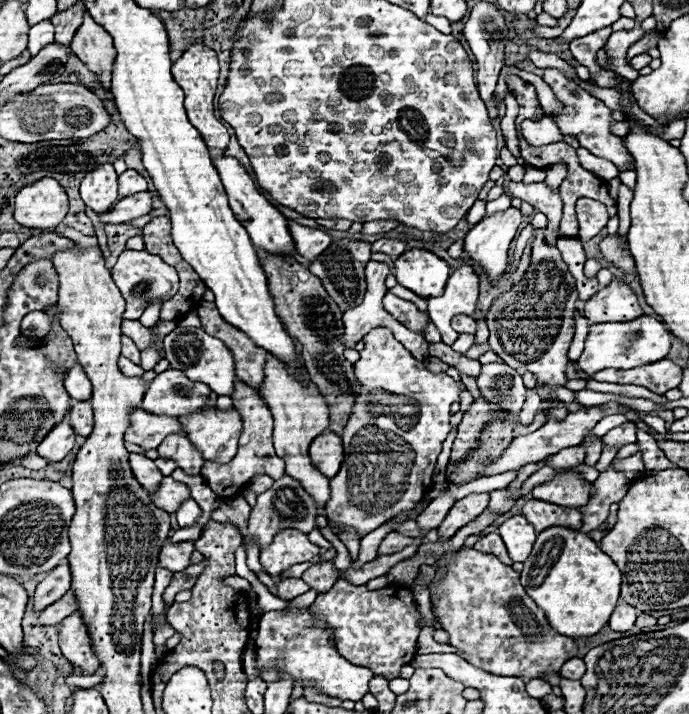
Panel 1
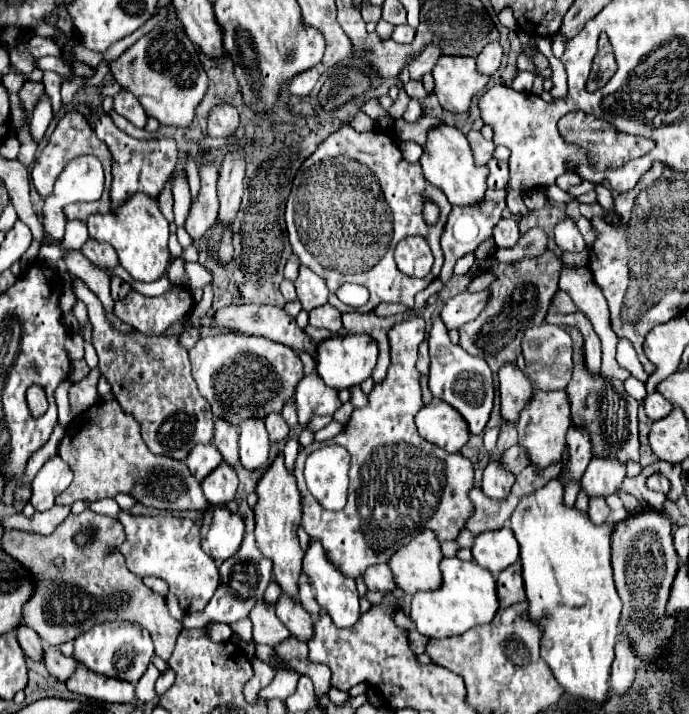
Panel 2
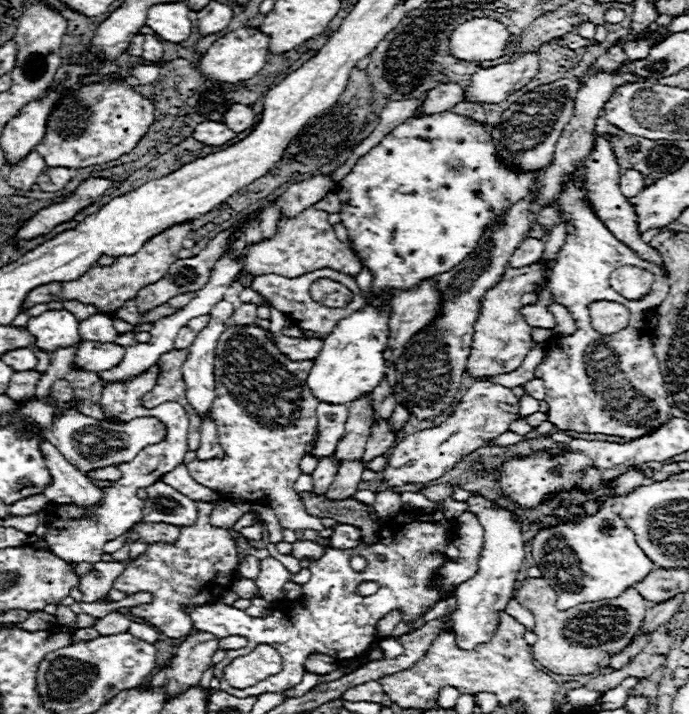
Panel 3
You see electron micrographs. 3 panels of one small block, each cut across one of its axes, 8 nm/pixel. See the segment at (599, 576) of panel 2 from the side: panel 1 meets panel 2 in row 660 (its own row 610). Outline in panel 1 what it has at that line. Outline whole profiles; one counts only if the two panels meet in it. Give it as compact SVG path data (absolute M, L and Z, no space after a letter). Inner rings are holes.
M552 526L538 534L532 554L524 562L522 586L546 612L550 626L564 636L594 636L610 620L620 598L622 574L600 546L580 530Z

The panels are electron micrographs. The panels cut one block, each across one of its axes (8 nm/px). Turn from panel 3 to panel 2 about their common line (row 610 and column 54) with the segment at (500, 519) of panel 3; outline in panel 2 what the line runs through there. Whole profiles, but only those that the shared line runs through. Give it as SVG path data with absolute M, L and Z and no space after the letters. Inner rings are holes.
M56 454L46 460L46 464L38 470L36 478L32 480L32 496L30 504L38 510L44 512L54 506L56 496L68 488L72 482L72 470L70 466Z

